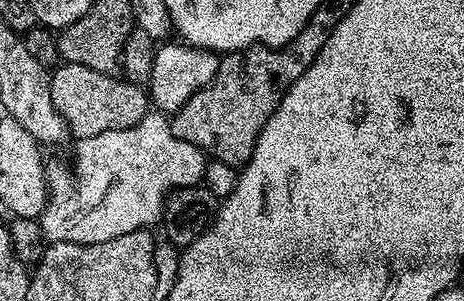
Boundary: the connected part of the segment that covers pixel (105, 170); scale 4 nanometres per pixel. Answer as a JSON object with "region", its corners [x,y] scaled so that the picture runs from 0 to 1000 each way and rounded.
{"region":[[[321,369],[304,402],[289,422],[278,429],[256,429],[254,435],[220,435],[220,449],[203,449],[200,455],[177,455],[162,472],[164,525],[155,535],[155,575],[144,575],[138,561],[101,565],[103,581],[103,671],[95,691],[95,704],[86,711],[82,731],[91,767],[95,771],[97,804],[140,801],[142,807],[177,807],[192,814],[194,807],[228,807],[228,794],[254,794],[254,781],[272,781],[280,767],[297,767],[300,761],[319,761],[328,744],[347,731],[349,711],[358,691],[358,658],[364,641],[381,628],[407,628],[412,615],[431,615],[440,595],[440,551],[444,545],[444,512],[431,495],[420,495],[409,475],[401,475],[401,462],[384,462],[384,449],[375,449],[369,399],[351,372]]]}

